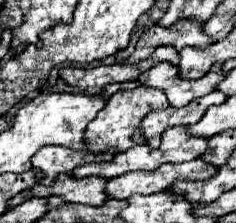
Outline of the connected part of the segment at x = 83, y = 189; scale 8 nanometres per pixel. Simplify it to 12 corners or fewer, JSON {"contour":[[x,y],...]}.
{"contour":[[59,175],[35,185],[33,197],[61,195],[67,203],[103,205],[107,179]]}

